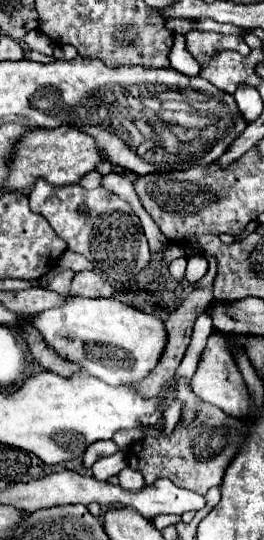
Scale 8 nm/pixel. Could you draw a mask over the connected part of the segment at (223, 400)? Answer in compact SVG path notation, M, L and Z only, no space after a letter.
M212 332L210 338L208 338L208 344L202 352L202 358L200 358L200 364L198 364L198 370L190 382L190 388L192 392L196 394L196 398L200 398L202 402L208 402L208 404L214 404L214 406L220 406L222 412L234 416L234 418L246 418L246 410L248 410L248 388L242 380L242 374L234 362L234 356L230 354L228 350L228 344L226 344L226 338L224 334L220 332Z

